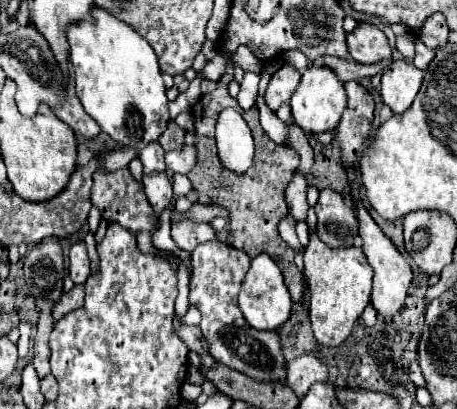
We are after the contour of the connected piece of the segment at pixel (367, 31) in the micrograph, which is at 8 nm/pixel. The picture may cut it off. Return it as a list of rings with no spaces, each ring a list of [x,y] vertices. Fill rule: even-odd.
[[[359,24],[347,34],[347,48],[351,58],[359,64],[375,64],[391,58],[391,46],[385,34],[373,24]]]

